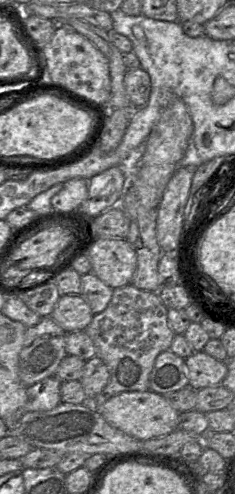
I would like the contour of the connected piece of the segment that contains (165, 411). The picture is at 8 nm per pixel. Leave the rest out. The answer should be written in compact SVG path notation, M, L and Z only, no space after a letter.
M151 390L122 392L108 399L96 410L108 423L140 440L159 438L175 431L178 428L180 415L169 404L164 395Z

